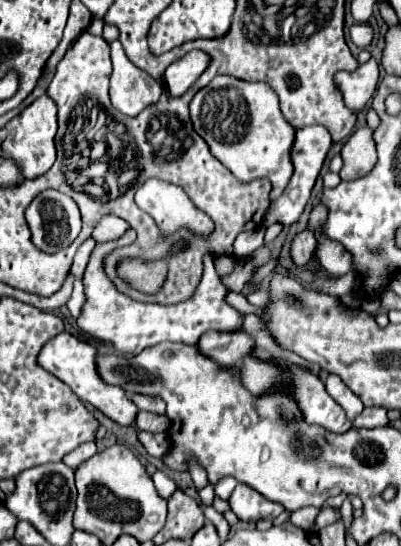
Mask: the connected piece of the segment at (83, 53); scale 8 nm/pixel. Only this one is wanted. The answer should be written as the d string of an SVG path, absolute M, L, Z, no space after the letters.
M81 35L79 39L67 49L61 63L57 65L57 73L51 81L51 87L47 89L47 95L57 103L58 131L55 136L57 149L65 147L65 125L75 123L69 121L71 109L77 107L77 103L85 97L95 97L107 114L112 114L114 108L109 97L109 80L111 77L111 59L109 59L109 45L105 43L103 37L93 37L93 35Z

